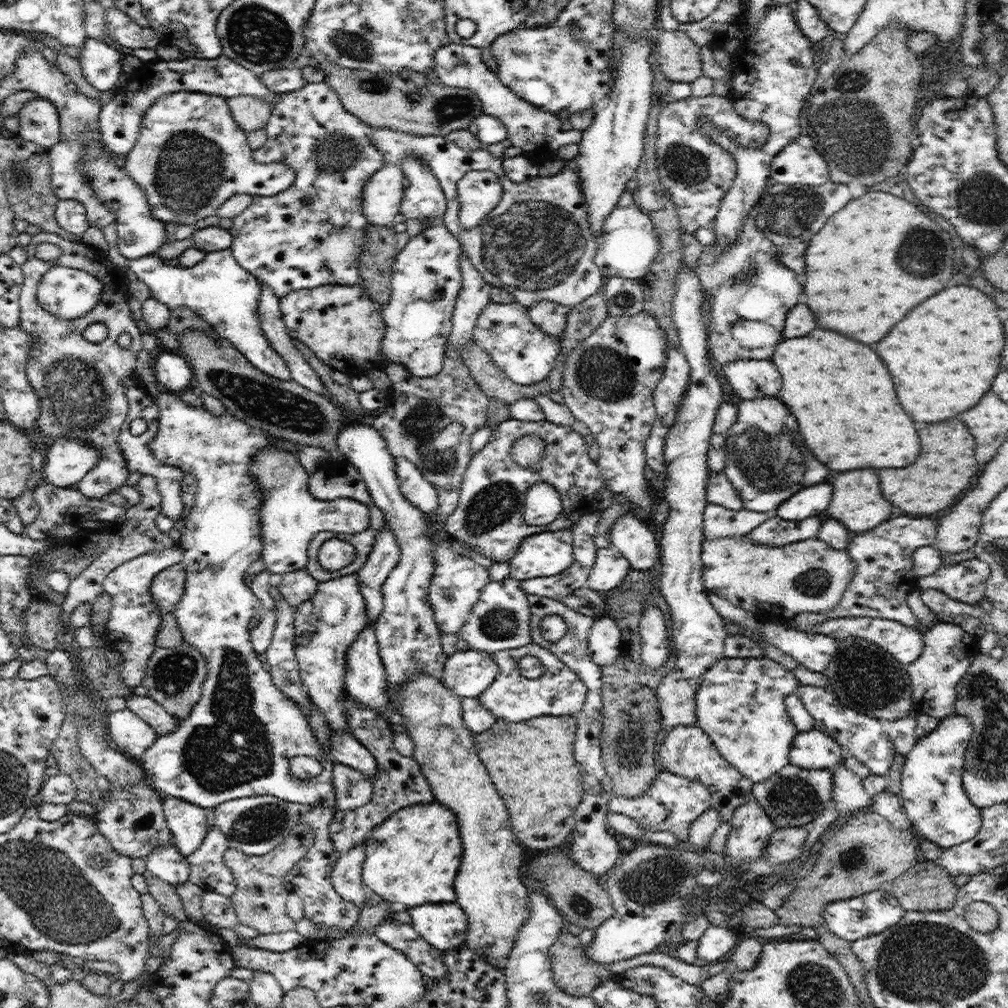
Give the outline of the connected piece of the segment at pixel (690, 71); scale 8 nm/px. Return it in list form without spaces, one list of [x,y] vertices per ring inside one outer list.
[[[659,30],[655,50],[662,74],[672,82],[694,82],[703,74],[700,46],[685,32]]]

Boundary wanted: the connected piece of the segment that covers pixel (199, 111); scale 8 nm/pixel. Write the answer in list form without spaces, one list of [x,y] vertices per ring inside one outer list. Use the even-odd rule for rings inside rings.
[[[182,90],[162,94],[146,110],[140,136],[125,156],[124,169],[140,188],[144,188],[152,216],[156,220],[194,226],[194,222],[216,215],[218,206],[234,194],[274,196],[294,183],[296,172],[290,166],[284,163],[255,162],[249,147],[246,133],[236,124],[224,96]]]

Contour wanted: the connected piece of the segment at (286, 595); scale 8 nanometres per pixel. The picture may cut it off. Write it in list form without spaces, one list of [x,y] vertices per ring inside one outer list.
[[[306,567],[282,575],[282,580],[277,586],[283,598],[294,608],[302,606],[304,602],[314,596],[318,581],[310,576]]]

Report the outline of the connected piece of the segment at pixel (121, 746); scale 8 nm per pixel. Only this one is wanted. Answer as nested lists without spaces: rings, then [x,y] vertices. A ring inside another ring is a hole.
[[[128,707],[109,712],[106,716],[109,740],[118,750],[138,760],[150,748],[158,734],[141,716],[134,714]]]

